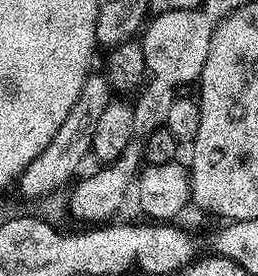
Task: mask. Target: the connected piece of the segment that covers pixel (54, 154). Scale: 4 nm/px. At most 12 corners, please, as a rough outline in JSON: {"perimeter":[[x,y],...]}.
{"perimeter":[[91,74],[54,137],[16,181],[30,200],[65,189],[111,100]]}

